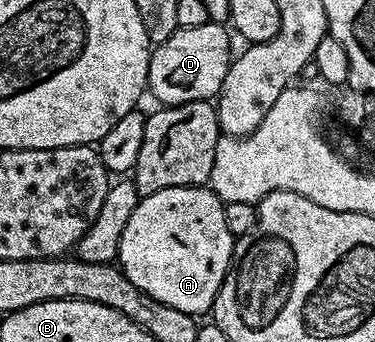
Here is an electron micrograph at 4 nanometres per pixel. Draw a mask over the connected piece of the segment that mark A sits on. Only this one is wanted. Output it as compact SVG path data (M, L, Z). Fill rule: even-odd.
M208 186L172 187L159 189L159 193L146 195L138 202L135 213L131 213L131 221L127 221L123 229L117 259L126 277L143 289L143 293L155 297L155 301L163 301L163 305L171 305L171 309L201 317L204 311L206 314L213 310L215 297L233 261L234 242L235 237L227 229L225 204L215 192Z

